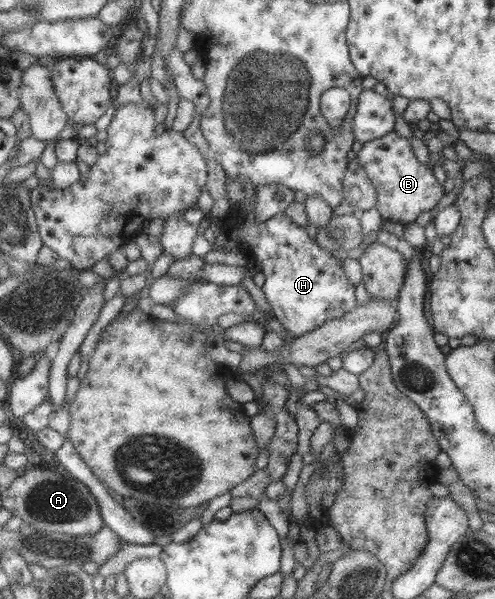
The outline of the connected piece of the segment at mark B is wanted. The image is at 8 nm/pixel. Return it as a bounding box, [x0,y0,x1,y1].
[353,131,445,223]

